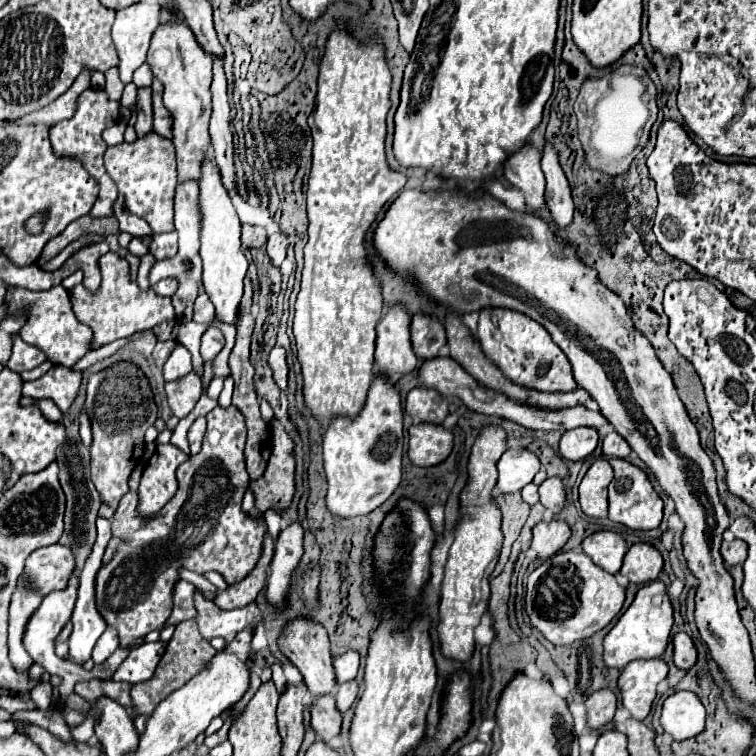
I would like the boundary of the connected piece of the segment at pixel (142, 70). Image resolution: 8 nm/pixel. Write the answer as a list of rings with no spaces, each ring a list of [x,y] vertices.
[[[147,64],[139,66],[139,68],[135,70],[135,74],[133,74],[133,82],[135,82],[135,86],[149,86],[151,80],[153,80],[153,74],[151,74],[151,70],[149,70]]]

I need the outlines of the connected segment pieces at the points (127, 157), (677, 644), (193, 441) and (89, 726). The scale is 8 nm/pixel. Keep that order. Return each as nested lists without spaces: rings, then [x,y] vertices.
[[[149,132],[135,142],[121,142],[109,146],[105,152],[105,170],[117,184],[119,194],[125,198],[125,208],[143,218],[155,234],[173,232],[173,190],[177,184],[175,148],[169,138]]]
[[[679,632],[673,638],[673,662],[681,670],[687,670],[697,662],[695,646],[693,646],[691,638],[685,632]]]
[[[197,418],[191,428],[189,428],[189,448],[191,448],[191,454],[195,456],[199,450],[201,450],[201,440],[203,440],[203,434],[205,434],[205,418]]]
[[[89,712],[86,720],[83,723],[75,727],[70,727],[73,739],[76,742],[88,742],[95,734],[93,728],[94,724],[95,720],[93,720],[93,716],[91,716],[91,713]]]

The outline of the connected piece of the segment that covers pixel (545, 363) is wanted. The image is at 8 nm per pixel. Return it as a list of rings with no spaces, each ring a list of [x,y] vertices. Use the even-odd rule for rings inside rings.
[[[487,308],[483,312],[487,312],[487,316],[499,318],[499,370],[503,376],[507,376],[507,380],[537,392],[571,392],[577,388],[567,356],[561,348],[557,348],[541,324],[521,312],[507,308]],[[531,346],[535,346],[535,352]]]

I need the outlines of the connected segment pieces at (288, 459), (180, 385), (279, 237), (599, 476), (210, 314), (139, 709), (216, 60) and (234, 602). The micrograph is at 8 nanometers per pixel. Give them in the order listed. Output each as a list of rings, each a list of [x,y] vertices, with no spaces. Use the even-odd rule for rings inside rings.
[[[273,420],[271,464],[259,480],[249,482],[249,490],[255,494],[255,508],[261,512],[265,512],[269,506],[275,506],[279,510],[287,508],[295,492],[293,472],[293,440],[285,434],[283,426]]]
[[[193,371],[183,378],[165,382],[165,394],[173,416],[185,418],[202,393],[202,380]]]
[[[271,234],[269,240],[267,240],[267,254],[269,254],[269,260],[271,260],[271,266],[279,268],[281,262],[285,260],[285,252],[287,252],[287,238],[285,234]]]
[[[601,458],[591,464],[585,478],[579,484],[579,502],[581,510],[591,518],[607,516],[607,486],[613,478],[611,464]]]
[[[205,292],[199,294],[195,300],[193,320],[199,324],[208,324],[215,317],[215,308]]]
[[[185,620],[185,622],[177,624],[175,634],[171,636],[171,640],[169,640],[169,644],[167,644],[167,648],[165,648],[165,654],[163,654],[163,658],[159,660],[153,678],[151,678],[151,680],[145,680],[145,682],[139,682],[139,684],[135,684],[135,686],[131,688],[133,716],[137,716],[137,714],[149,716],[149,714],[155,710],[155,706],[157,706],[165,696],[169,696],[173,690],[185,686],[193,676],[197,676],[199,672],[203,672],[215,654],[217,654],[217,650],[215,650],[209,642],[205,642],[205,640],[199,636],[197,624],[195,624],[193,620]]]
[[[213,56],[213,80],[211,80],[211,120],[209,134],[215,162],[221,170],[223,184],[235,190],[235,170],[233,170],[233,134],[229,126],[229,102],[227,102],[227,82],[223,74],[223,58]]]
[[[265,532],[261,556],[255,568],[241,582],[235,582],[227,590],[219,592],[219,596],[215,598],[215,604],[223,610],[233,610],[233,608],[243,608],[251,600],[255,600],[267,582],[267,566],[271,562],[271,556],[273,556],[273,538],[269,532]]]

